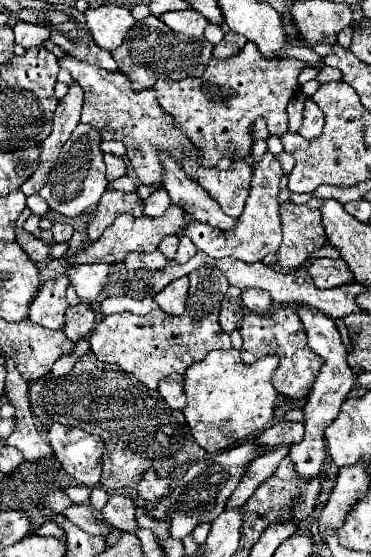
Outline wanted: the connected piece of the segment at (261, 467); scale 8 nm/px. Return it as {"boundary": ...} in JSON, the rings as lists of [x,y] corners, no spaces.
{"boundary":[[[277,449],[277,453],[265,453],[265,455],[257,457],[249,465],[245,477],[241,479],[241,485],[233,491],[233,495],[231,495],[229,503],[227,503],[227,509],[243,505],[255,493],[257,485],[261,485],[261,481],[267,481],[269,477],[273,477],[273,473],[277,471],[279,461],[283,457],[287,457],[287,453],[289,453],[289,449]]]}

